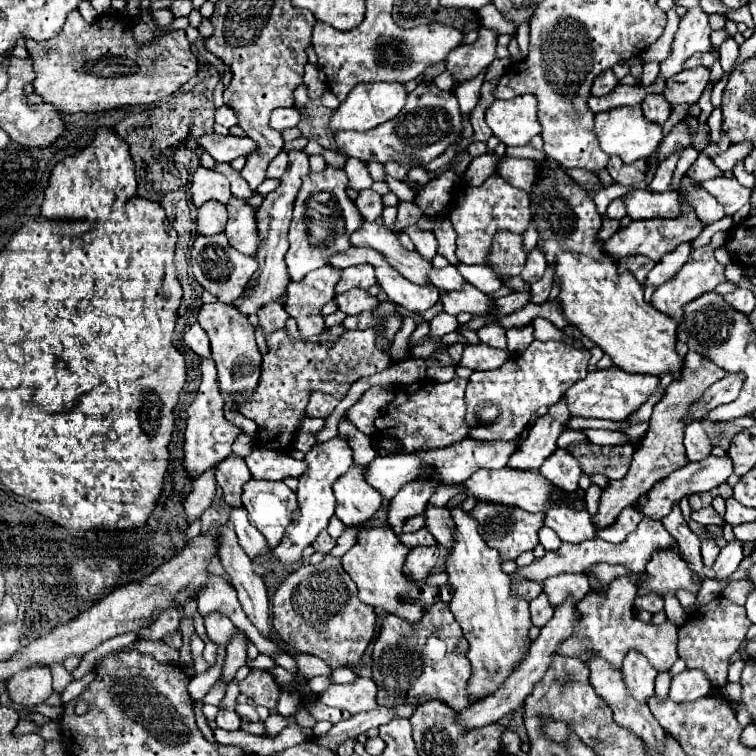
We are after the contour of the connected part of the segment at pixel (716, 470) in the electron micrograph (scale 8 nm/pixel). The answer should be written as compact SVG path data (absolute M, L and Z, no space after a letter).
M708 456L700 462L688 462L684 468L680 470L674 470L672 474L668 474L664 480L660 480L656 486L652 486L646 494L646 504L636 504L636 508L648 516L648 518L656 518L656 520L662 520L664 516L670 514L672 506L674 504L680 504L680 500L684 496L690 496L690 494L702 494L702 492L710 492L712 488L720 486L726 482L726 478L732 474L732 460L728 456L724 458L716 458L716 456Z

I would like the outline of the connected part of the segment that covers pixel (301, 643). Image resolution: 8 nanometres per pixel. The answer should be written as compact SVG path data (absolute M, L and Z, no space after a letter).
M326 554L320 564L302 564L280 584L272 604L272 626L292 650L318 656L336 670L354 666L362 658L376 632L376 614L358 600L356 584L344 574L340 560Z

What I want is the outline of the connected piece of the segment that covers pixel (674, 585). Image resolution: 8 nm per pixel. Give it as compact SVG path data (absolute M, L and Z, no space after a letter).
M674 548L656 550L656 554L652 554L646 566L646 571L650 574L648 586L640 588L637 591L638 596L643 596L648 592L658 592L658 594L664 594L668 590L676 592L680 588L686 588L692 594L698 594L700 590L700 582L694 578L692 570Z

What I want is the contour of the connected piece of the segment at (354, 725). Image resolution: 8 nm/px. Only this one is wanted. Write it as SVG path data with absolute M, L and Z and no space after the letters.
M378 706L376 710L362 712L362 714L350 716L348 720L342 720L342 722L334 724L328 734L314 738L314 742L318 746L322 746L322 748L328 748L328 750L336 752L338 746L344 744L348 738L358 738L366 730L376 728L376 726L382 726L384 722L390 722L390 718L394 718L394 716L410 718L414 710L416 710L416 706L392 706L392 708Z

